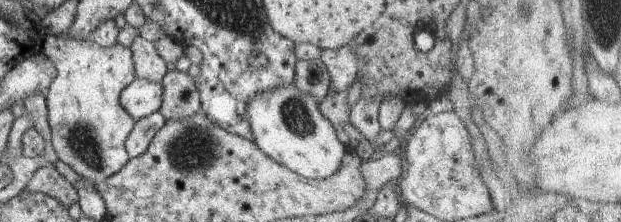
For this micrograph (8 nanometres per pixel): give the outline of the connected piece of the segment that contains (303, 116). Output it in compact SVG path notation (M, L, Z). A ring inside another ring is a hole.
M294 83L277 86L253 96L248 101L246 112L252 139L267 157L307 179L325 179L339 169L343 155L347 152L344 143L337 137L333 124L321 115L315 99L302 92Z

